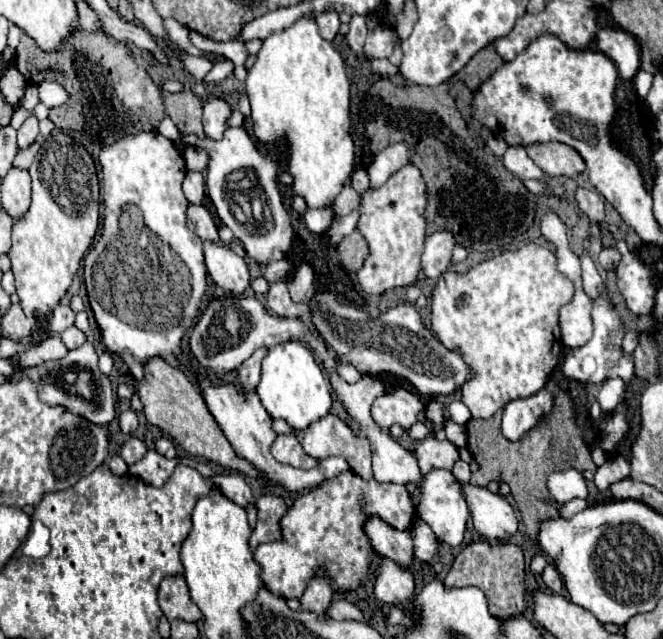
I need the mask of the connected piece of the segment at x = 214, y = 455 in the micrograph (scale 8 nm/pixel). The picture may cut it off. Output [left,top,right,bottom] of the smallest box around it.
[134,357,266,479]

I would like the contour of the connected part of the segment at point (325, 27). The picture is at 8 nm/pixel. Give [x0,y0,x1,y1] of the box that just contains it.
[316,11,340,41]

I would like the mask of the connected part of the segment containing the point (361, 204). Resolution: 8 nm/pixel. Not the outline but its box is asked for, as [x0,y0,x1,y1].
[336,163,428,295]

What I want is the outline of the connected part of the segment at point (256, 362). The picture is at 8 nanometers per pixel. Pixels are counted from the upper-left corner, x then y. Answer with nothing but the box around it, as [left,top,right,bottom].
[240,347,266,391]

